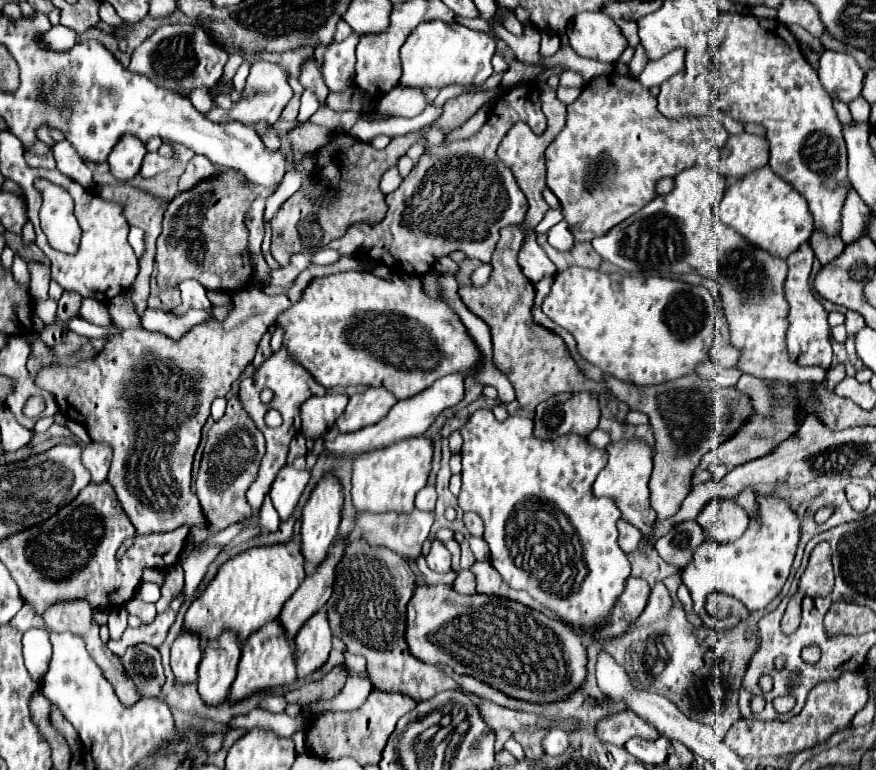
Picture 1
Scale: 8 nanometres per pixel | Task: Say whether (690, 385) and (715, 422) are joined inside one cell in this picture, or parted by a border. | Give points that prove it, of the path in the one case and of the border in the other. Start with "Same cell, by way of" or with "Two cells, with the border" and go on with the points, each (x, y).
Same cell, by way of (695, 406)

